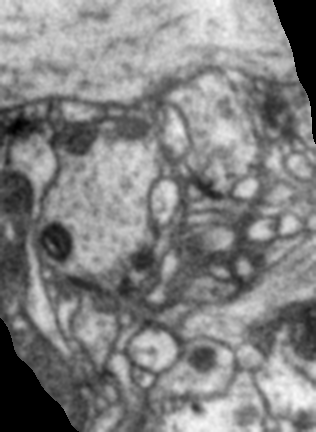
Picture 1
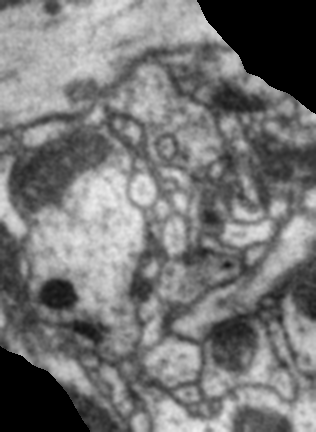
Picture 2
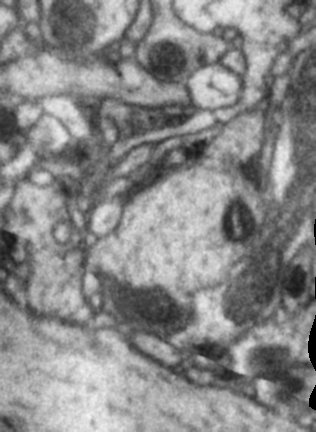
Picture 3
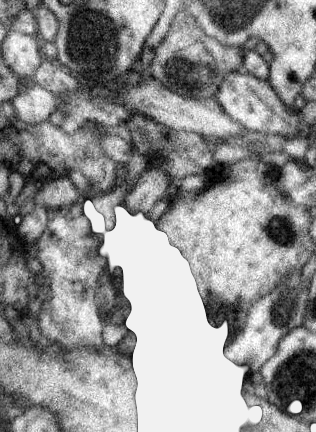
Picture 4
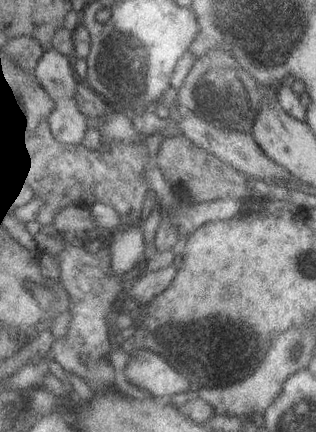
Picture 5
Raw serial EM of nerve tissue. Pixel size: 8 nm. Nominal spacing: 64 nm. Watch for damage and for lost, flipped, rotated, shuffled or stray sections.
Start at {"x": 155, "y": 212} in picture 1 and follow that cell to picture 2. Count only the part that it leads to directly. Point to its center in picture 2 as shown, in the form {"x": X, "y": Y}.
{"x": 142, "y": 189}

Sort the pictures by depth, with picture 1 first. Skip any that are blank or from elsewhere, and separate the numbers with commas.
1, 3, 2, 4, 5

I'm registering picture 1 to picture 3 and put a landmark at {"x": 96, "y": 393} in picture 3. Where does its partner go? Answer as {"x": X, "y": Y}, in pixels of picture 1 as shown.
{"x": 119, "y": 41}

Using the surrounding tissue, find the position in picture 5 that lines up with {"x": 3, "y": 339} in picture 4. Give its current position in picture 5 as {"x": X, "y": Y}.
{"x": 14, "y": 354}

